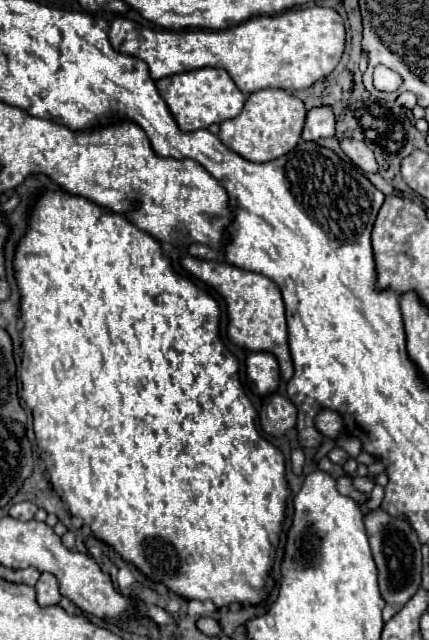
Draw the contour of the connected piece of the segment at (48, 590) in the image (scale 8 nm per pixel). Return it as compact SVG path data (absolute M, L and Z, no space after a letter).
M42 572L40 580L36 582L36 594L38 594L38 604L40 606L54 606L62 598L56 578L48 572Z

